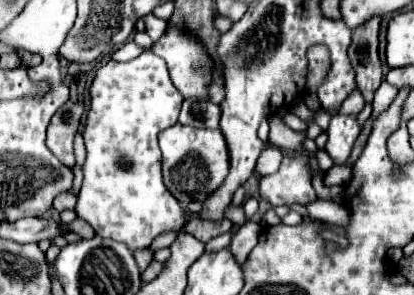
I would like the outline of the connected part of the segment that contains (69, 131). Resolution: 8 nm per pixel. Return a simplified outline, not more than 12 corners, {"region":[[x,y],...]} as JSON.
{"region":[[67,101],[47,129],[49,151],[75,165],[73,137],[83,105]]}

